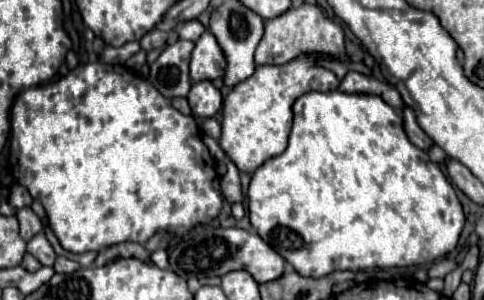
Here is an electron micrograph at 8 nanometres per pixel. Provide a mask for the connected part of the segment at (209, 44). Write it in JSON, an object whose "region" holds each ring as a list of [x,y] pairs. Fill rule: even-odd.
{"region":[[[203,33],[201,39],[195,41],[195,49],[191,55],[191,79],[193,83],[199,81],[215,81],[225,77],[225,53],[219,47],[213,33]]]}

